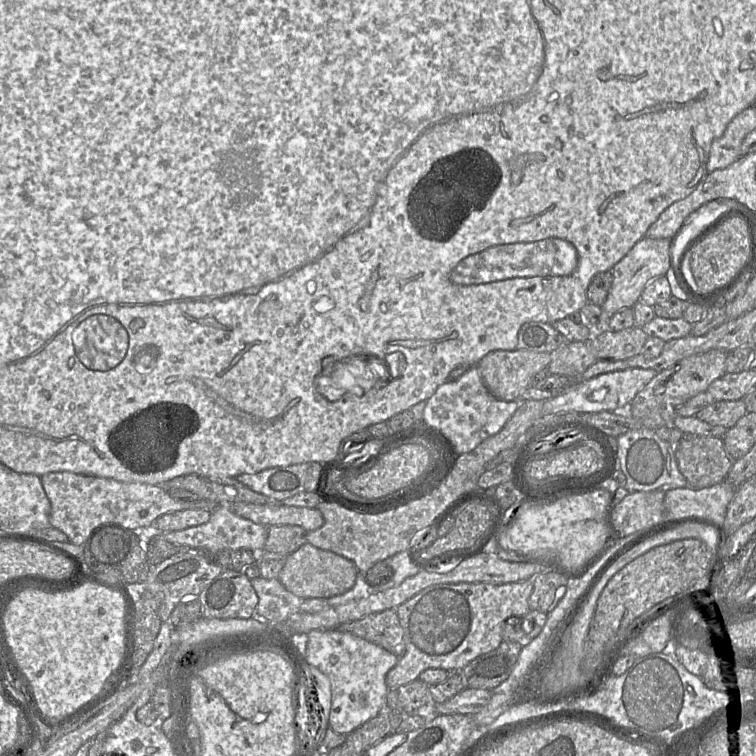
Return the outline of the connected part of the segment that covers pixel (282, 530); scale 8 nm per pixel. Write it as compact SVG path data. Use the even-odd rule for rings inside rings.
M277 525L268 527L264 550L290 555L307 543L307 531L299 526Z

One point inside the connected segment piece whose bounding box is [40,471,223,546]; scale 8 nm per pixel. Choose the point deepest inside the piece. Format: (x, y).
(79, 503)

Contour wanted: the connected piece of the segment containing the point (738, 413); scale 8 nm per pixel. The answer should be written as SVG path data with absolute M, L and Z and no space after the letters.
M740 399L714 402L703 408L695 416L712 426L729 429L746 413L746 404L743 399Z

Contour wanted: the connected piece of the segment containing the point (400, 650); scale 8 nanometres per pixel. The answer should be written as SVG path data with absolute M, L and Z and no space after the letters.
M395 609L372 613L334 629L350 632L383 647L398 657L401 657L406 649L404 630Z

